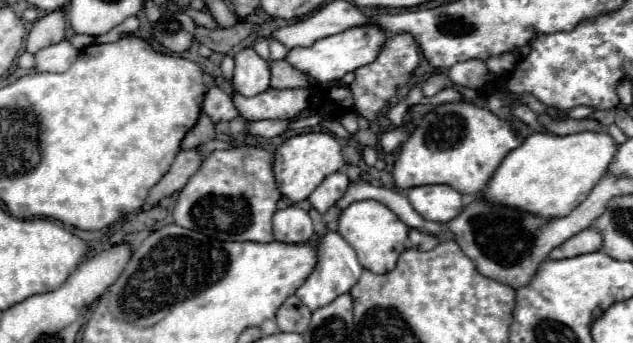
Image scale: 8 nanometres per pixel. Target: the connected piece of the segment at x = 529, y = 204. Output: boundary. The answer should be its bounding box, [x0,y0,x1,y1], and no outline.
[480,131,616,219]

